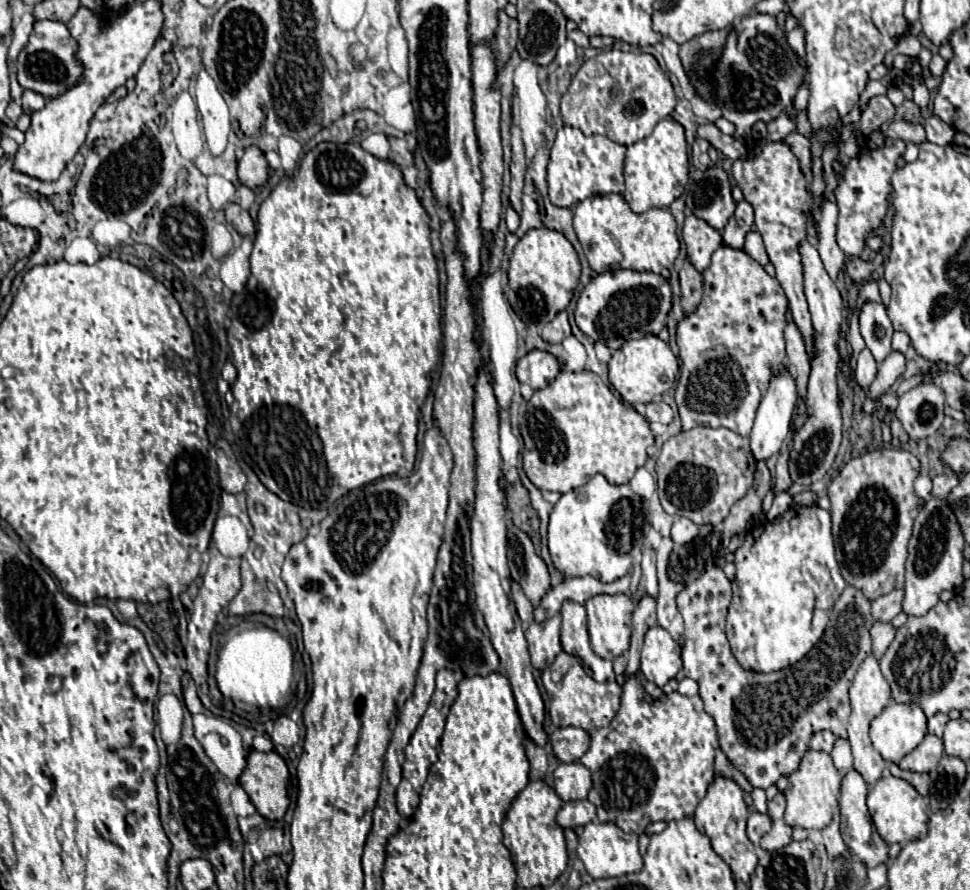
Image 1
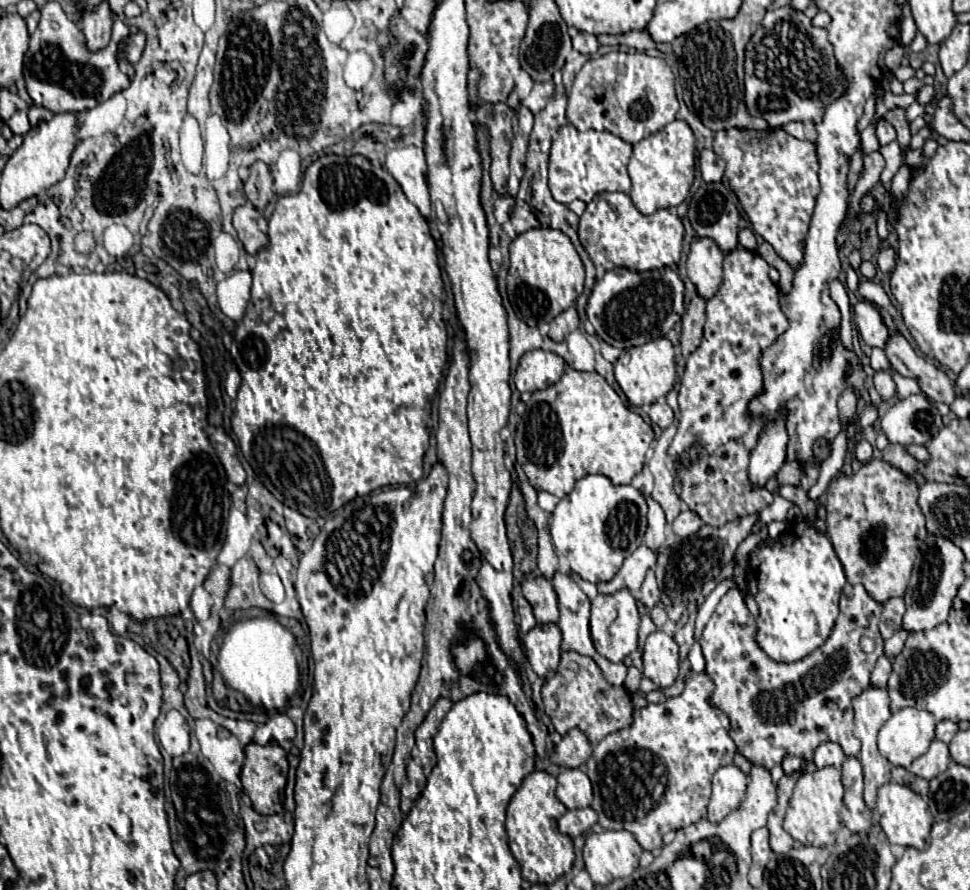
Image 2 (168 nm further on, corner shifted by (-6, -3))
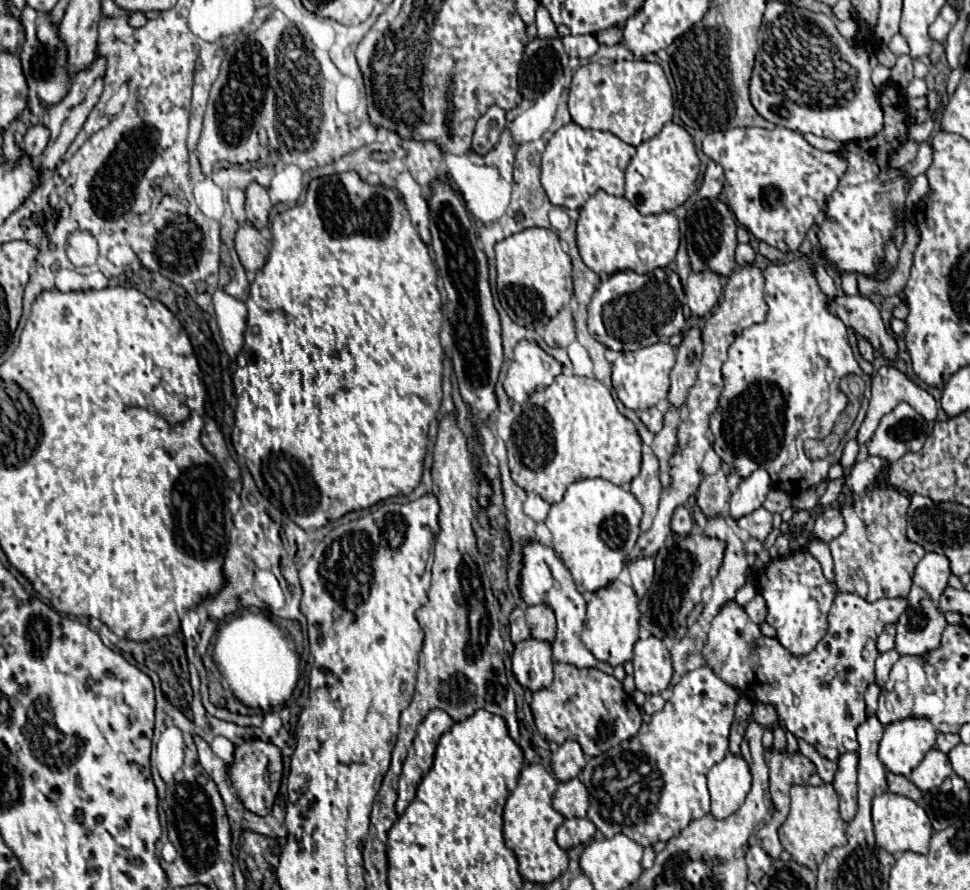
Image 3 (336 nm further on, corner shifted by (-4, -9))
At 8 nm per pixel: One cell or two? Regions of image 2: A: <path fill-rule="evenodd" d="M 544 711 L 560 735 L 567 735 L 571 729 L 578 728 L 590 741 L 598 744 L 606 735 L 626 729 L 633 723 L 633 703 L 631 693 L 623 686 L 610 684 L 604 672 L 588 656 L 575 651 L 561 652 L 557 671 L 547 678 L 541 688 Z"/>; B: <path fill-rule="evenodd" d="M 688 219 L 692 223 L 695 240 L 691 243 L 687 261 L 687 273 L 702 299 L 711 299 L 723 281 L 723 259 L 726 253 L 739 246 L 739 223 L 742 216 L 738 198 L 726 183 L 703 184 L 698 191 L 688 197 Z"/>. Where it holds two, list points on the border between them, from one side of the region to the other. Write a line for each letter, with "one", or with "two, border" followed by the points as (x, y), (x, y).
A: one
B: two, border (695, 239), (711, 238), (724, 254)

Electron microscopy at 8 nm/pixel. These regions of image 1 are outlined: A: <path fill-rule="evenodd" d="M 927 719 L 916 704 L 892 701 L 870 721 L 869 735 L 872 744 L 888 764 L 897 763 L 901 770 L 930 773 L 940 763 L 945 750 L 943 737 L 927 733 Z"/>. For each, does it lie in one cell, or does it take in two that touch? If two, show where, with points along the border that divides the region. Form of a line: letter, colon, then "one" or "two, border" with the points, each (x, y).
A: two, border (926, 732), (923, 738), (897, 763)

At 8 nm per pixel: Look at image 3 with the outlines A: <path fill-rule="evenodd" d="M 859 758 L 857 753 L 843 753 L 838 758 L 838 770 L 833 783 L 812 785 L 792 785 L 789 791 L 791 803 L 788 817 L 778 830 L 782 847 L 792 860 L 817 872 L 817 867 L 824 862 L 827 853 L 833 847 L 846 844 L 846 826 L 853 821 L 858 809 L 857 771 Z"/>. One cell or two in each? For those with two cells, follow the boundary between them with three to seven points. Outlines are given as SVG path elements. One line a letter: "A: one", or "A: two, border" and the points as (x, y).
A: two, border (833, 783), (833, 787), (838, 795), (839, 816), (846, 823)

